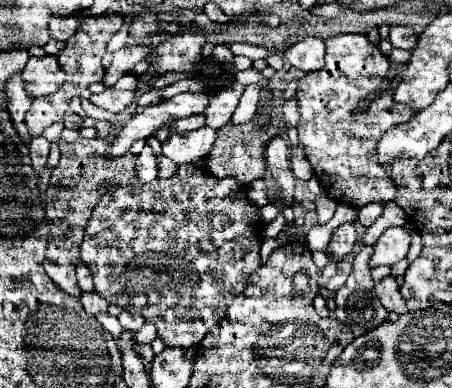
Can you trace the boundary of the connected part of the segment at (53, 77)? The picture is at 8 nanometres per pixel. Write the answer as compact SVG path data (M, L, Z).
M47 55L43 59L31 57L27 61L27 67L21 73L29 99L37 99L59 91L65 83L65 79L57 79L59 73L61 73L61 67L57 63L57 57L53 55Z

